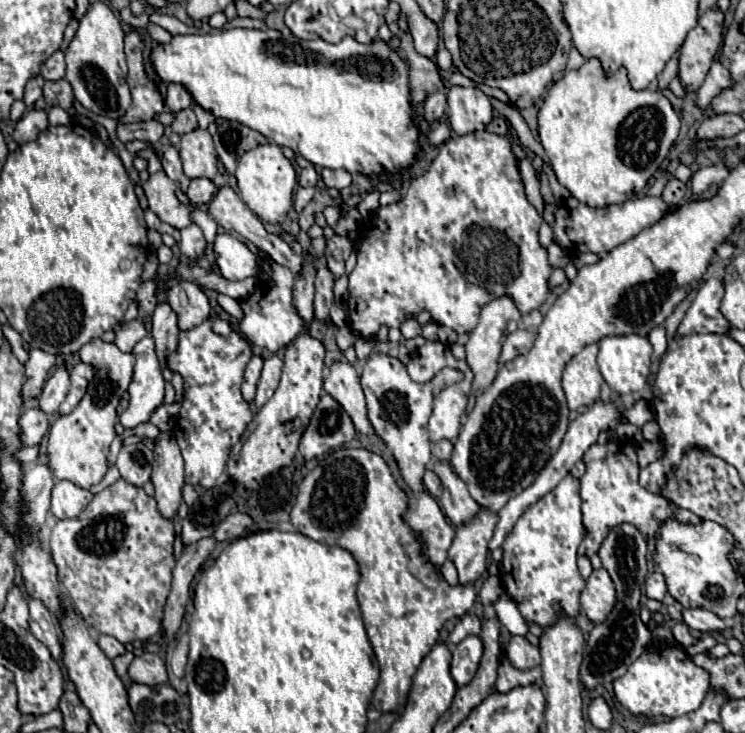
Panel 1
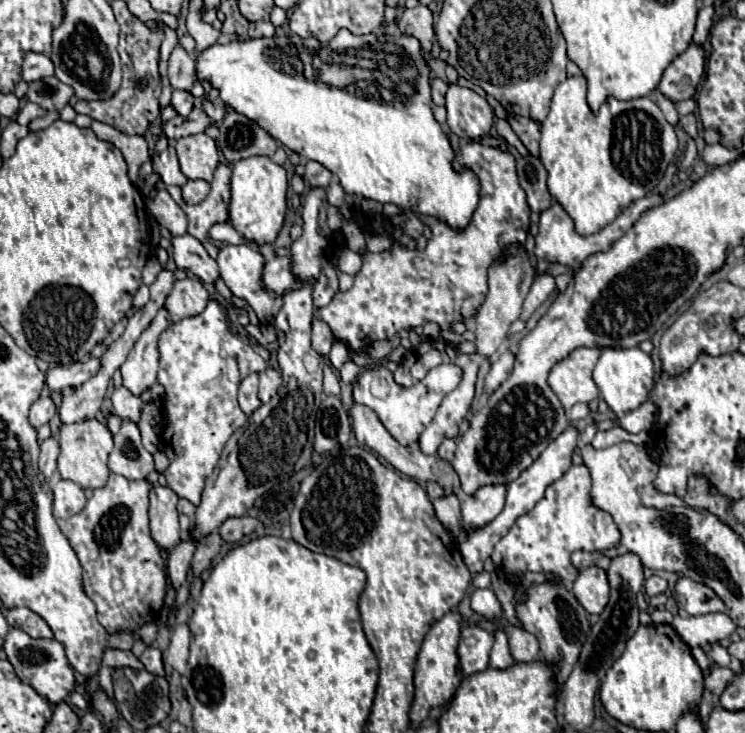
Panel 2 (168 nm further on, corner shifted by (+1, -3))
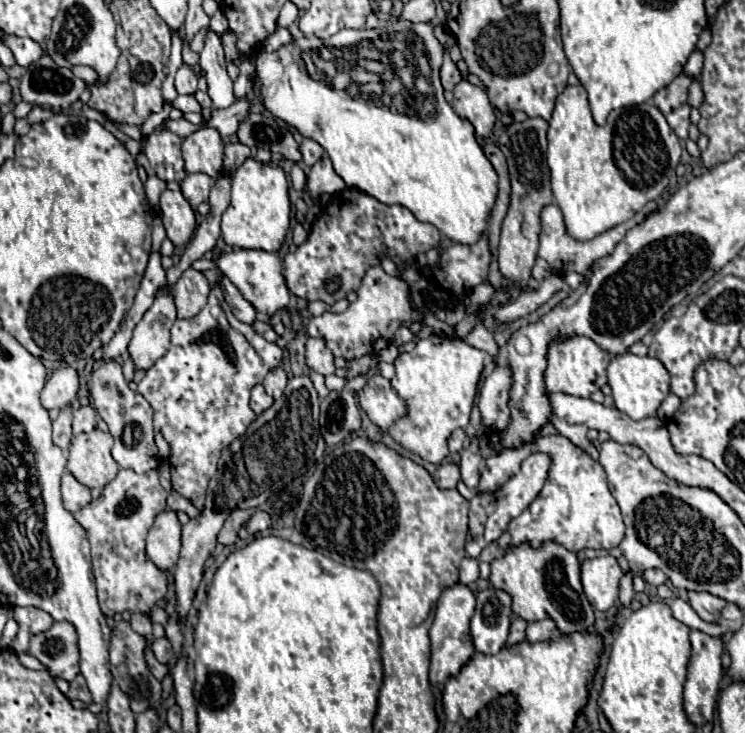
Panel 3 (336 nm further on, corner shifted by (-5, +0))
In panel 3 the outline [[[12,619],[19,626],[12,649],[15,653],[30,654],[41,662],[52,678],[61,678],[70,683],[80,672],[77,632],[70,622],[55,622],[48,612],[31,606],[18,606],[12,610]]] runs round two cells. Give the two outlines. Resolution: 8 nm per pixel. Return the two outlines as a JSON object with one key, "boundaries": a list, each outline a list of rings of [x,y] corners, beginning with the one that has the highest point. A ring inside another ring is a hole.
{"boundaries":[[[[18,606],[12,610],[12,619],[19,626],[12,649],[15,653],[23,653],[28,649],[31,636],[46,632],[54,624],[52,616],[40,608]]],[[[55,622],[46,632],[30,637],[26,654],[41,662],[52,678],[70,683],[80,672],[77,632],[70,622]]]]}

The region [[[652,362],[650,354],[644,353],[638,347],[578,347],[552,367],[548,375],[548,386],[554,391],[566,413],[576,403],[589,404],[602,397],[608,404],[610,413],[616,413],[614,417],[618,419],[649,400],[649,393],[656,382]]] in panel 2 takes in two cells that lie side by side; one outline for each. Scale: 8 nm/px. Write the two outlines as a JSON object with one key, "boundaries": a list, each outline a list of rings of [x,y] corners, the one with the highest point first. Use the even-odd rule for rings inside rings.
{"boundaries":[[[[578,347],[549,371],[548,386],[566,413],[576,403],[589,404],[600,397],[593,379],[593,369],[600,355],[601,348]]],[[[638,347],[601,348],[601,355],[593,369],[593,379],[598,386],[599,396],[608,404],[610,413],[616,413],[616,419],[638,409],[649,400],[649,393],[656,382],[652,362],[650,354],[644,353]]]]}

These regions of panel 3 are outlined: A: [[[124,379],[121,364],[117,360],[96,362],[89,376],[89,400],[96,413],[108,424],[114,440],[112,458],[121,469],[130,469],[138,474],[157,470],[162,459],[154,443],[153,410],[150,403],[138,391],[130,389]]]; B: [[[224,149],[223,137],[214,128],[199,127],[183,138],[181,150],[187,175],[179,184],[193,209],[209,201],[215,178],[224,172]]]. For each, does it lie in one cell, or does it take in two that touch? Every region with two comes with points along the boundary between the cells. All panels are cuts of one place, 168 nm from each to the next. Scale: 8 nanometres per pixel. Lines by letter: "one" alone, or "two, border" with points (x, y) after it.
A: one
B: two, border (187, 173), (202, 172), (214, 179)

